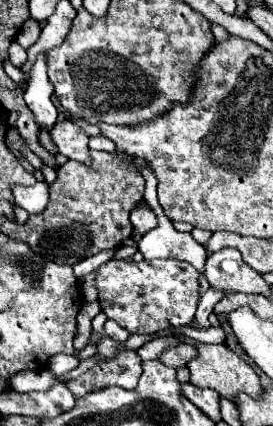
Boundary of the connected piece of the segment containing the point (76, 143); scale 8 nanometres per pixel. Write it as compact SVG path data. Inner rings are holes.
M60 120L52 132L52 142L56 144L58 152L72 158L72 160L78 160L82 164L88 166L90 162L90 154L88 154L88 136L76 126L72 124L70 120Z

